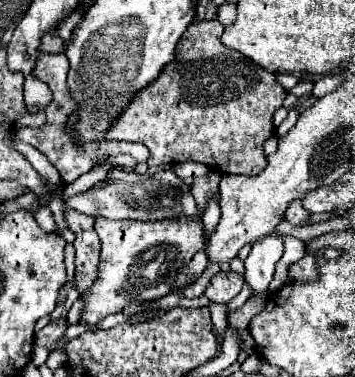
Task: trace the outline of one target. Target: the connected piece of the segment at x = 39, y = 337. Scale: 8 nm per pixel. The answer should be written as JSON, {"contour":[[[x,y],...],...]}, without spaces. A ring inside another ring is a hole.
{"contour":[[[57,322],[57,326],[51,326],[51,324],[47,324],[43,330],[39,330],[39,332],[35,332],[35,346],[45,346],[45,348],[49,348],[63,332],[65,332],[65,328],[67,328],[67,322]]]}

